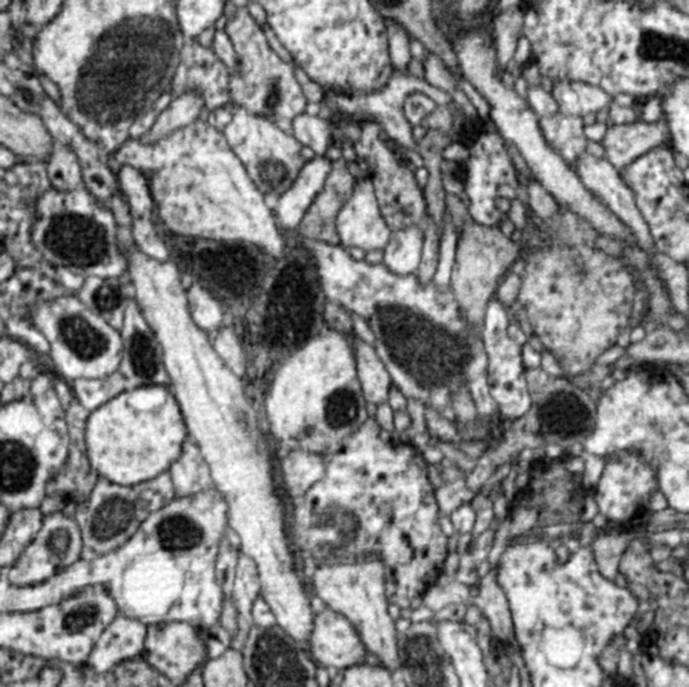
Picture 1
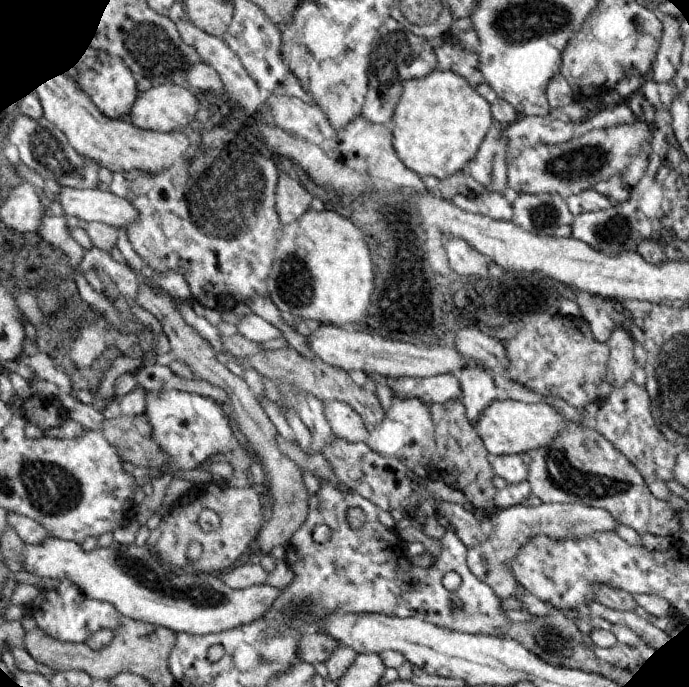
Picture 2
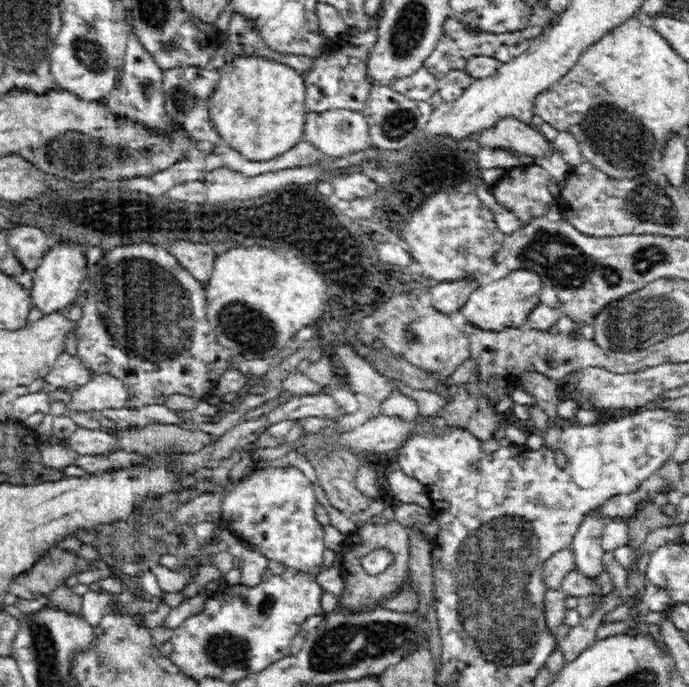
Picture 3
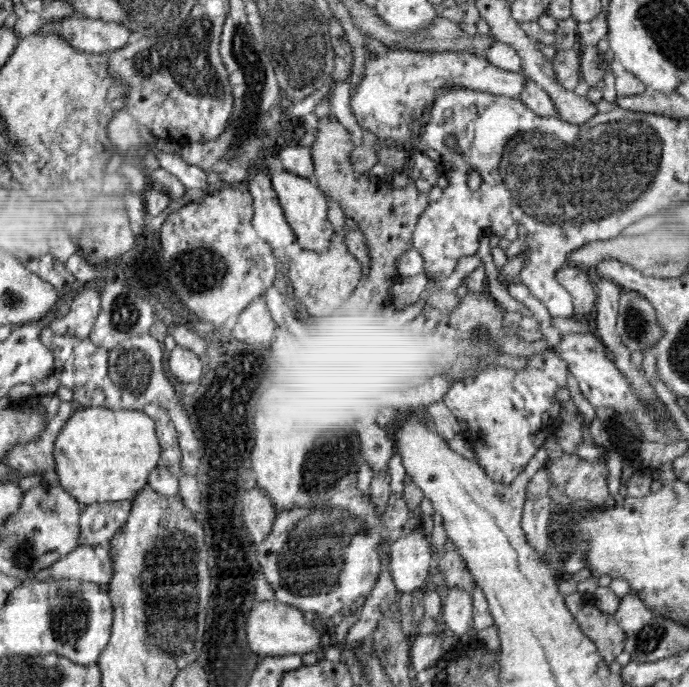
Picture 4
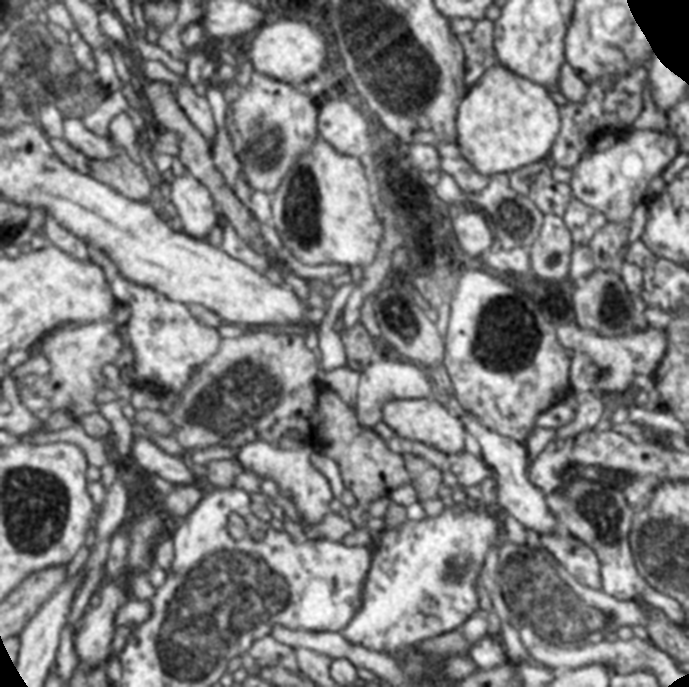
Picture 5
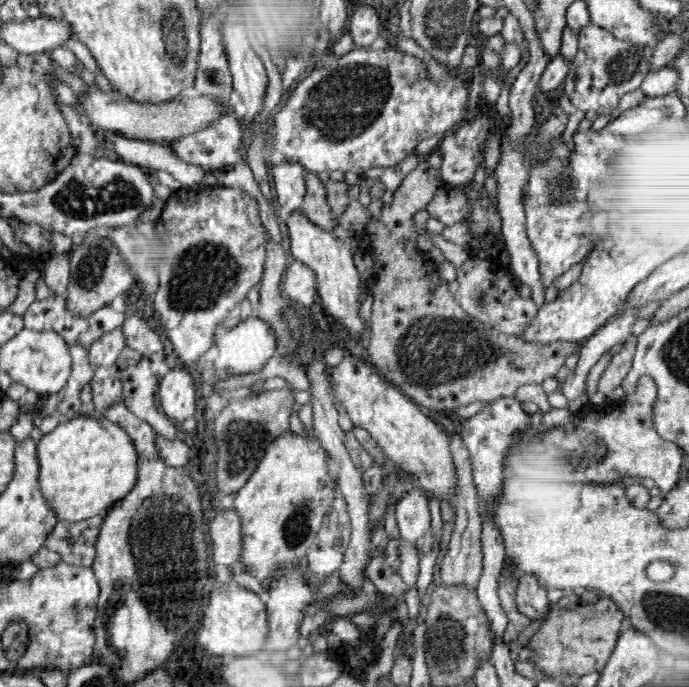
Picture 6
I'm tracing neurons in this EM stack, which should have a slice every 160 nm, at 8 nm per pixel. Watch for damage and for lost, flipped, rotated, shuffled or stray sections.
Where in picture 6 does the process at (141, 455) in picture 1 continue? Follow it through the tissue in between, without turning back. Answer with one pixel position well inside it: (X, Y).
(86, 467)

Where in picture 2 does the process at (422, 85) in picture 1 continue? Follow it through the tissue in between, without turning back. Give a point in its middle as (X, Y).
(489, 562)

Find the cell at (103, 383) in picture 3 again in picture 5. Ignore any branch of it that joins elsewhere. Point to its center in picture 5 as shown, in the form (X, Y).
(190, 199)

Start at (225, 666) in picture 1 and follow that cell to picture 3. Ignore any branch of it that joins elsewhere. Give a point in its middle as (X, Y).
(11, 180)

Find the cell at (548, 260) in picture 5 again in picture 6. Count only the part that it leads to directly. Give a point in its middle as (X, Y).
(104, 353)

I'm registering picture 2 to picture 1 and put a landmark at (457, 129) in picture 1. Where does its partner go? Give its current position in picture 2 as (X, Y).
(408, 577)

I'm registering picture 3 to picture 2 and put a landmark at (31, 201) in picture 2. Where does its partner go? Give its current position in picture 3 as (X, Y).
(18, 452)

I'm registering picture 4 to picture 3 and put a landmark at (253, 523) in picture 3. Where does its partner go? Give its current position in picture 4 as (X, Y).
(530, 421)

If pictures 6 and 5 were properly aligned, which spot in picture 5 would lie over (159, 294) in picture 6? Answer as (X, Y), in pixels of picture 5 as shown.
(531, 297)

